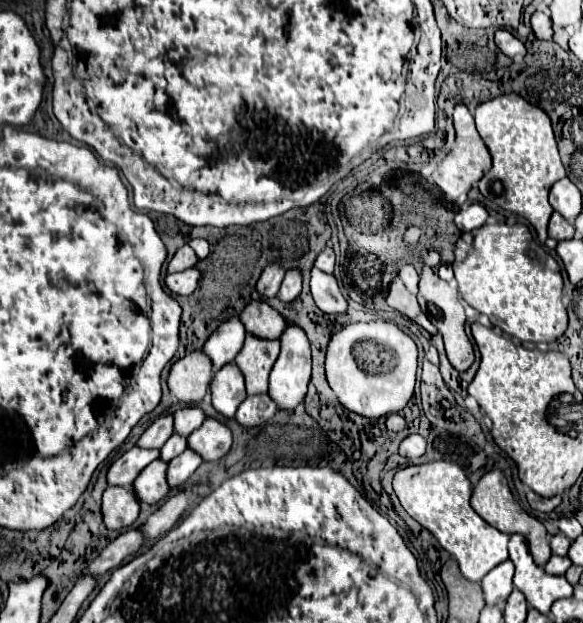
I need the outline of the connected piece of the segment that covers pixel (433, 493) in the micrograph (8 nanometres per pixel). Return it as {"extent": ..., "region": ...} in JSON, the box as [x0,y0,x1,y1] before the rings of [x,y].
{"extent":[394,462,508,582],"region":[[[430,462],[406,466],[394,474],[394,494],[402,508],[424,528],[428,528],[438,544],[456,558],[464,578],[478,582],[494,566],[508,560],[508,534],[486,524],[470,506],[472,486],[464,470],[454,462]]]}

